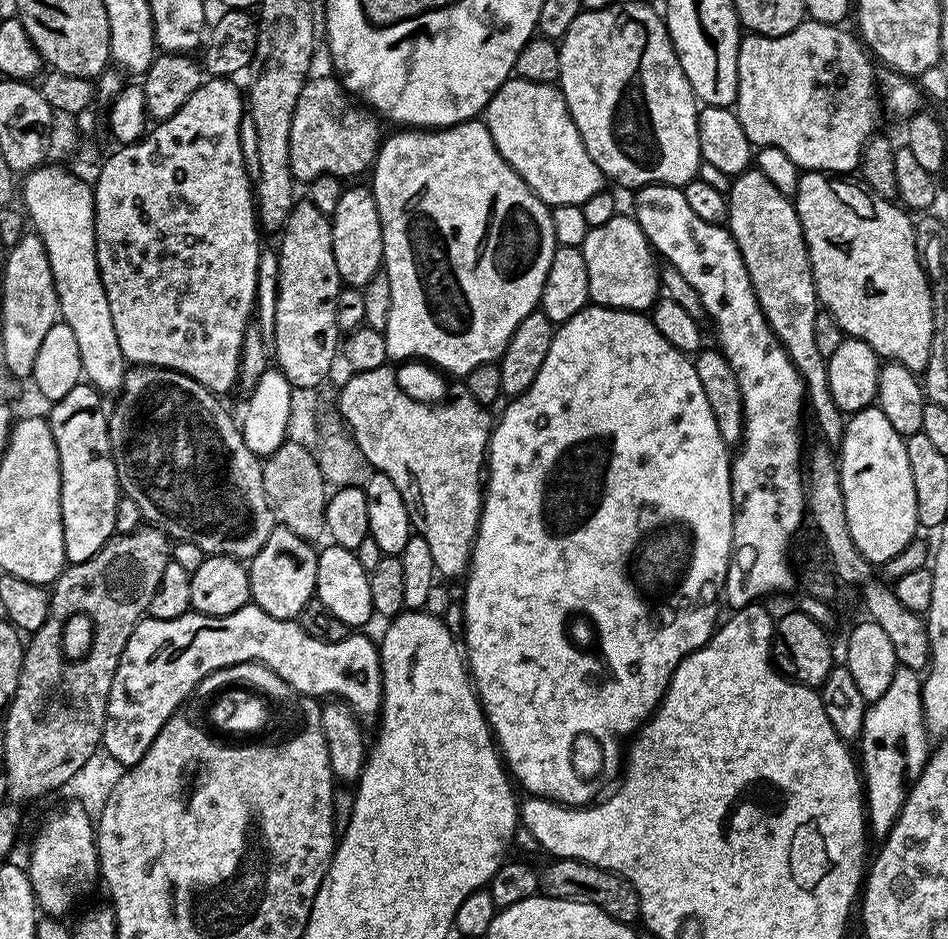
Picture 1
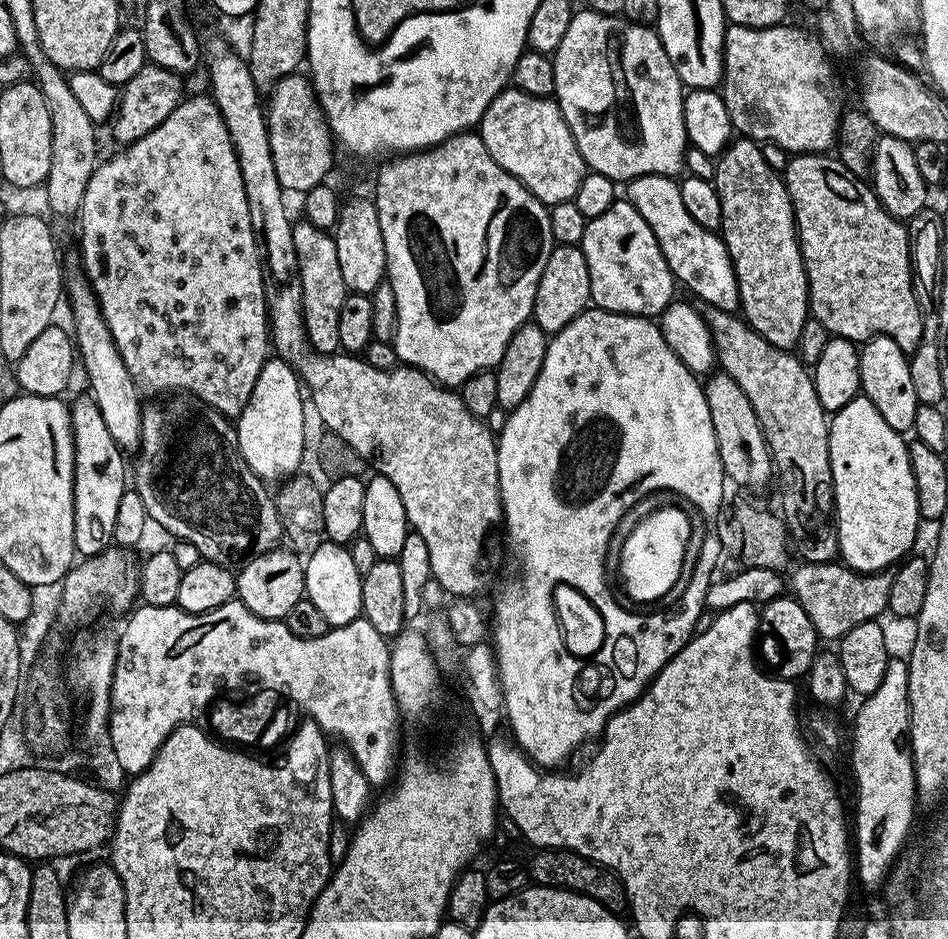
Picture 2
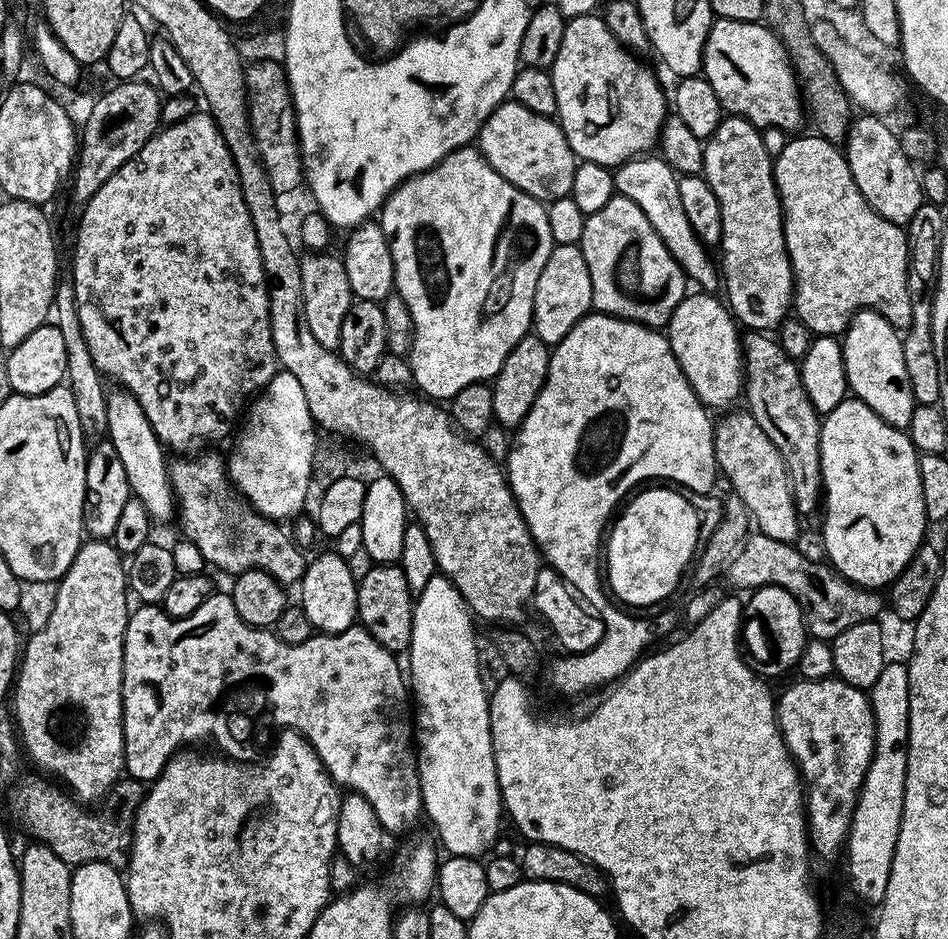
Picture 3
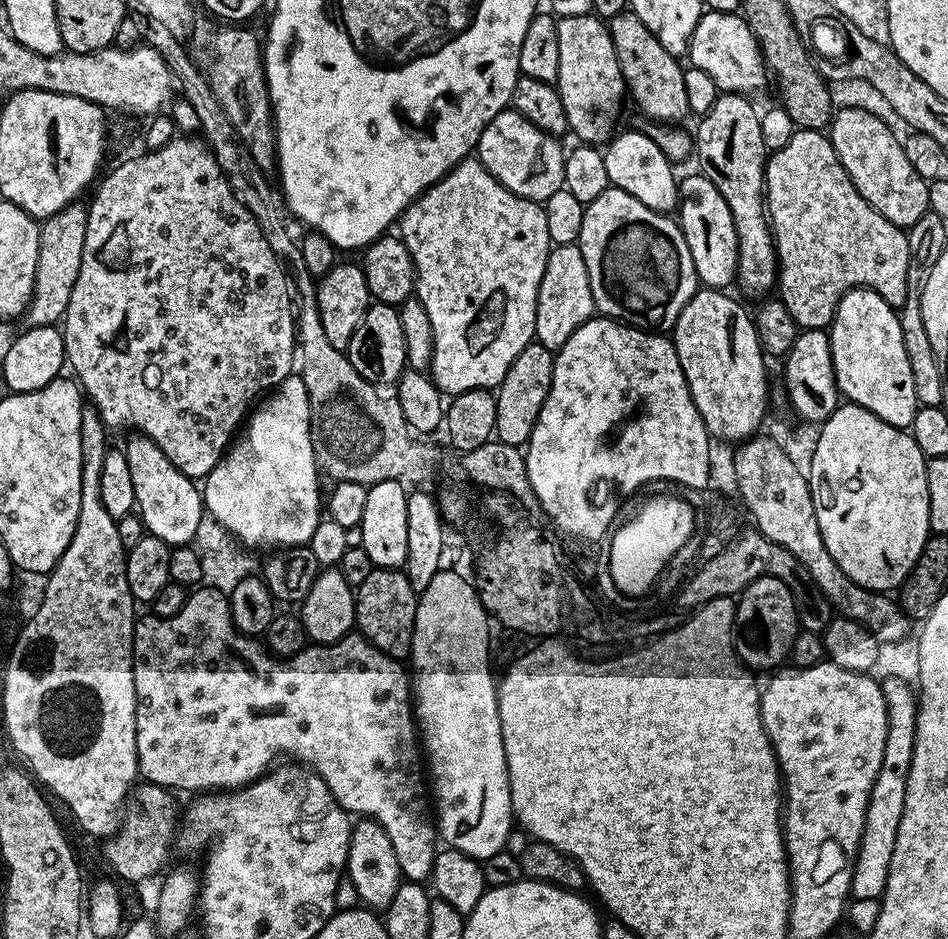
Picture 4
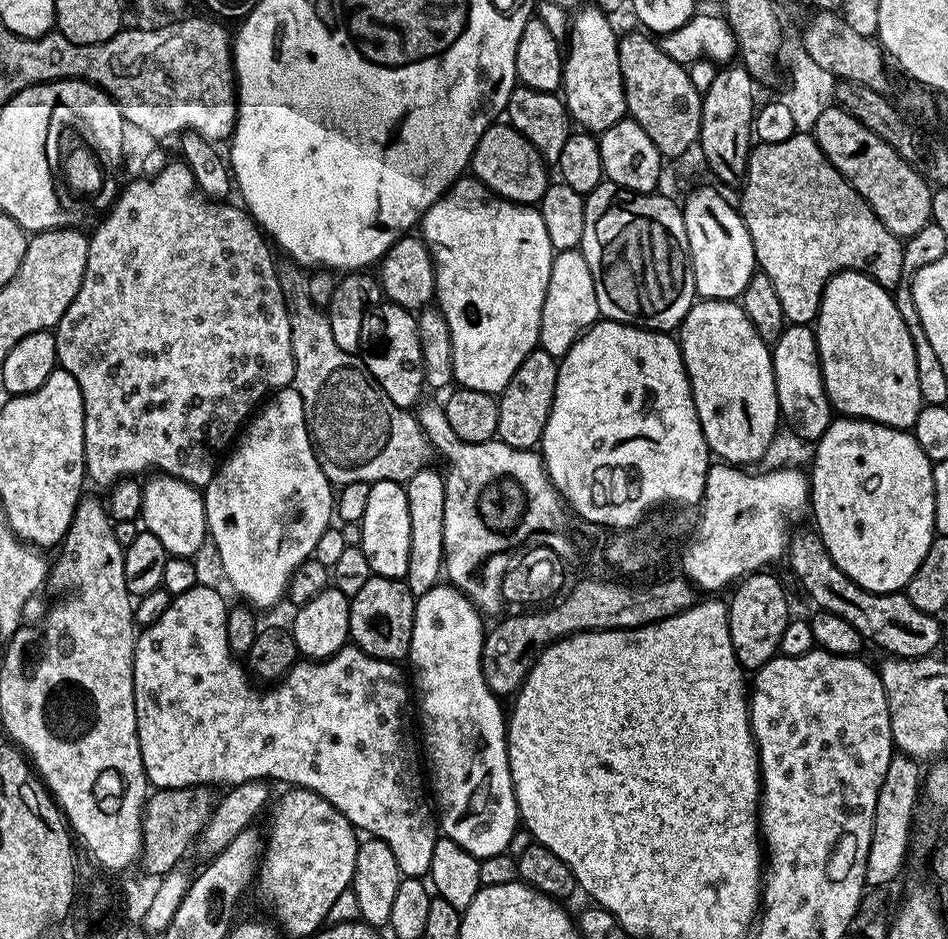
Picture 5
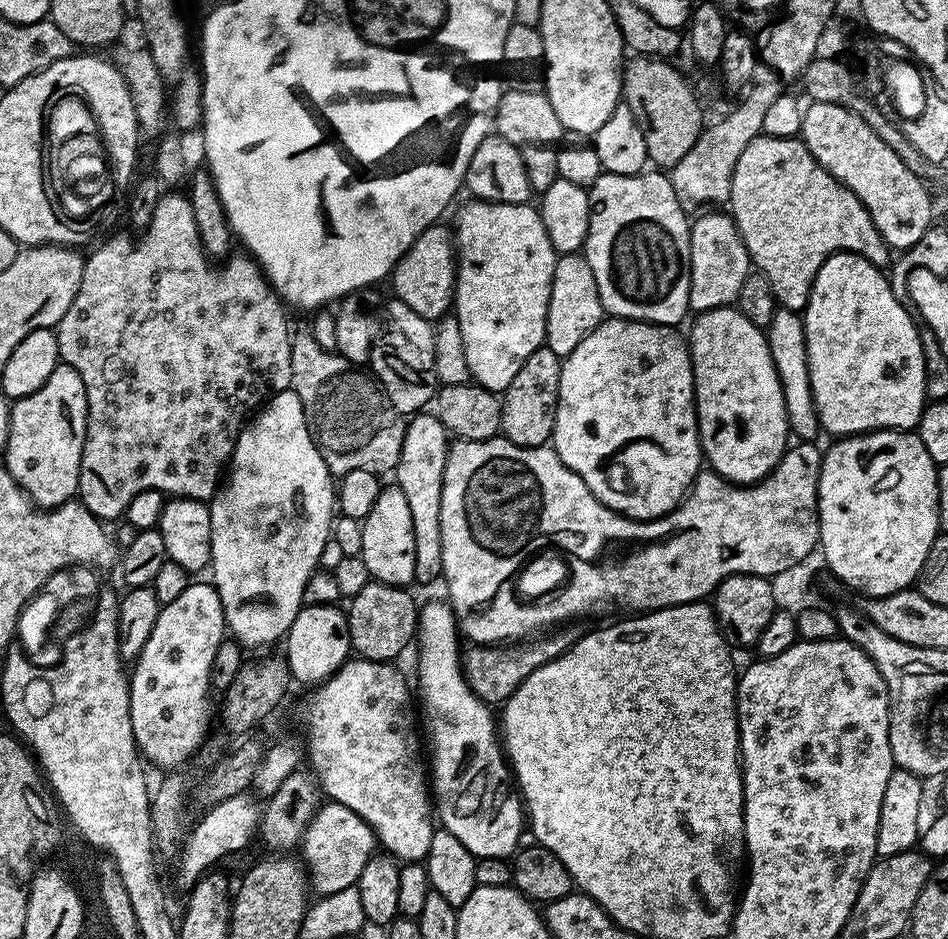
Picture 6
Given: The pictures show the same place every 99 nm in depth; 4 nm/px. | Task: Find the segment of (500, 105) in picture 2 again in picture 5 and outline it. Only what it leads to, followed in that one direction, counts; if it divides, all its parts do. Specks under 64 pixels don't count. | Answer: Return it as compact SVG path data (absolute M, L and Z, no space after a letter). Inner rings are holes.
M507 122L490 124L482 134L478 146L472 155L470 172L475 179L501 196L504 200L513 200L515 204L526 204L529 206L539 205L544 197L550 183L548 177L549 165L540 157L540 152L518 130L514 130Z

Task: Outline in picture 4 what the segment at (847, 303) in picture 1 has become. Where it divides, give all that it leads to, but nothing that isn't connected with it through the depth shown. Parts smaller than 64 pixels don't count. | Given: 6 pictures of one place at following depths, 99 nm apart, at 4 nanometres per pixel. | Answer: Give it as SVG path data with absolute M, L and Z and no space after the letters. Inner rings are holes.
M814 128L797 130L786 146L775 149L767 157L764 168L767 217L771 223L779 264L778 298L790 310L790 318L800 327L827 329L831 325L838 302L854 287L869 288L890 307L899 309L906 302L910 287L908 268L908 234L878 214L854 186L850 174L842 166L832 141Z

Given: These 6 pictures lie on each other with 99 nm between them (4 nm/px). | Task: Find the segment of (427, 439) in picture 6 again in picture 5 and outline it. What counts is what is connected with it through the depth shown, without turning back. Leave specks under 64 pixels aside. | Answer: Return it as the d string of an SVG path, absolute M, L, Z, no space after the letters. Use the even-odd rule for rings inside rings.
M432 466L418 470L406 483L410 506L410 562L406 583L411 592L419 597L441 583L444 572L444 515L446 514L446 490L444 476L436 473Z

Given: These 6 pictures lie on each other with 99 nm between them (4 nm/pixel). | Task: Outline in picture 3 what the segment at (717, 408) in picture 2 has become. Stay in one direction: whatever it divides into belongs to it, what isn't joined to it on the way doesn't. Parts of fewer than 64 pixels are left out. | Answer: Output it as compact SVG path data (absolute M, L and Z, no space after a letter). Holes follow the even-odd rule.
M728 410L723 413L721 420L717 419L714 424L712 437L714 438L714 454L716 455L716 467L728 479L728 488L738 494L738 498L745 504L745 510L754 521L755 527L761 532L765 532L770 538L781 540L787 544L793 543L800 532L802 517L796 511L796 499L792 493L792 482L788 477L786 462L782 460L782 454L766 438L766 430L754 422L752 415L746 410Z

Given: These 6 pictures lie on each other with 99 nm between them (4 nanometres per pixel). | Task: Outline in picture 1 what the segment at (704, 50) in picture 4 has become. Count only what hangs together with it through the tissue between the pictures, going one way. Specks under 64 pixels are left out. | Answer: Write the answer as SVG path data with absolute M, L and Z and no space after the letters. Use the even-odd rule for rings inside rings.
M805 19L803 24L797 26L794 30L790 30L790 34L785 36L757 36L755 34L748 34L740 41L740 49L738 50L738 94L736 95L736 103L734 105L734 111L738 122L742 122L742 130L746 130L746 138L753 146L768 145L770 147L781 148L786 154L787 158L793 160L800 170L807 170L809 172L827 172L829 174L852 174L860 167L860 160L864 157L864 148L867 146L868 141L872 139L874 133L877 131L876 119L882 115L882 101L878 95L878 76L872 73L872 64L868 61L870 59L869 53L866 51L865 45L861 43L855 35L851 36L848 32L843 32L844 28L835 24L823 24L820 21Z

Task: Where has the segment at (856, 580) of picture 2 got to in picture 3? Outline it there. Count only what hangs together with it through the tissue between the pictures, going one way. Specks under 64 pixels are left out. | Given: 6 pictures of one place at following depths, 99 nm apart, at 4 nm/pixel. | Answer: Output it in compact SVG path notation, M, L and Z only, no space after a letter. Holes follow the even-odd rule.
M753 531L730 562L726 571L726 579L728 578L729 582L736 588L755 590L761 588L764 584L773 584L782 590L786 590L798 602L798 606L804 615L804 626L808 629L808 635L813 640L830 642L838 634L842 634L842 630L850 630L850 626L858 626L858 622L875 620L881 615L879 612L883 608L885 611L886 600L879 591L861 588L860 585L844 579L835 568L827 563L815 564L806 553L799 552L796 547L795 543L787 544L781 540L770 538L765 532Z

